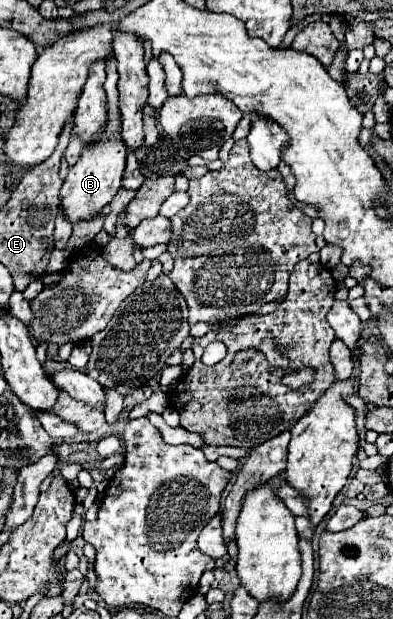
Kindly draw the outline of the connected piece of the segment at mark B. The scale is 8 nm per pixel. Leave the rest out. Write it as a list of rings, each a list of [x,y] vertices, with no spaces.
[[[105,132],[101,134],[101,140],[97,140],[97,144],[87,144],[83,148],[79,162],[69,170],[61,186],[61,208],[71,224],[95,218],[113,200],[113,196],[121,188],[125,158],[127,158],[127,148],[125,144],[121,144],[121,138],[107,140]]]

